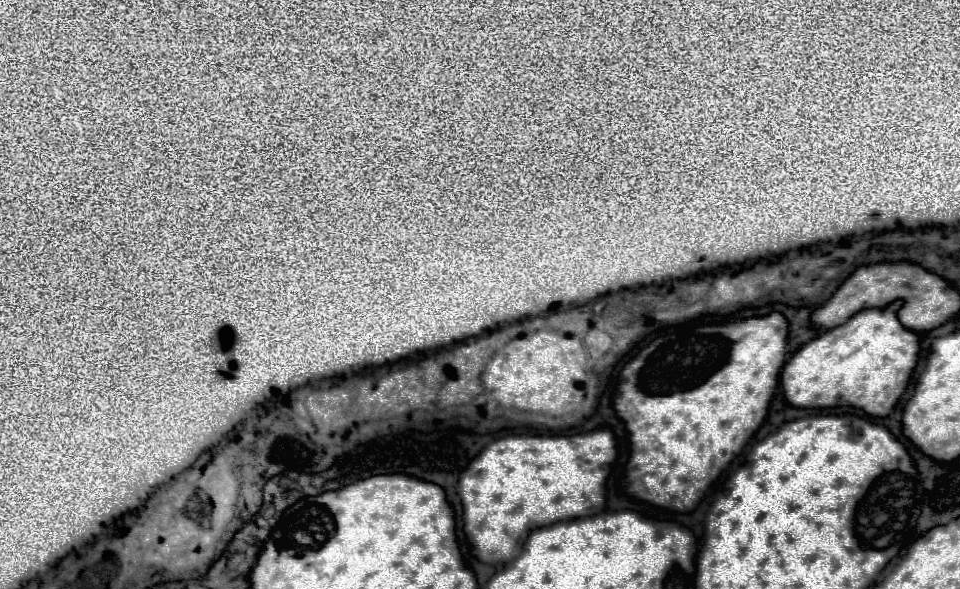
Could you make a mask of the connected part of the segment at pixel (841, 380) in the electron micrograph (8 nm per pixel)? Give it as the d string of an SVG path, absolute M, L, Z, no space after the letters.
M902 300L892 302L886 308L872 308L854 314L846 324L826 330L816 336L808 344L804 344L798 352L794 352L780 376L780 384L786 400L798 408L832 408L832 406L854 406L866 410L870 416L884 418L896 406L900 396L906 392L910 374L918 364L920 354L920 338L916 332L904 328L898 320L898 310L902 308Z

